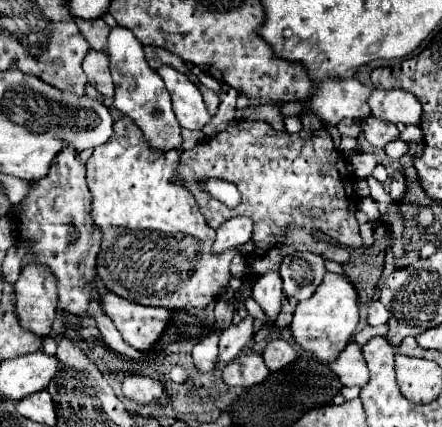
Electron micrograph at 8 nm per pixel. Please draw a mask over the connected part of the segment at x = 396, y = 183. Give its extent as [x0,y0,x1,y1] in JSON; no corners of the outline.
[389,177,407,201]

